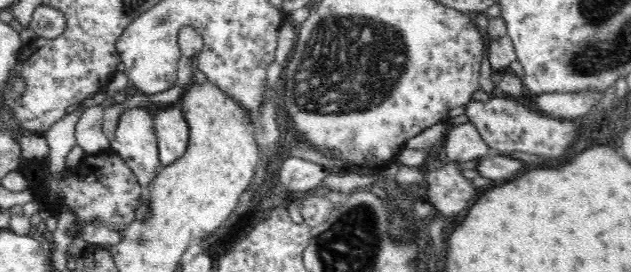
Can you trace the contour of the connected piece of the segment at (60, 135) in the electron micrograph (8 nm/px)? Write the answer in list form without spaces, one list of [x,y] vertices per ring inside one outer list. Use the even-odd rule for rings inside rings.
[[[106,89],[93,95],[90,99],[86,99],[77,110],[72,113],[67,113],[60,121],[54,123],[48,131],[40,133],[46,138],[51,149],[49,158],[46,160],[48,163],[46,170],[49,173],[47,179],[56,177],[62,169],[65,169],[66,156],[72,151],[72,147],[77,144],[74,131],[80,115],[84,113],[84,109],[86,107],[106,105],[110,102],[104,91]]]

